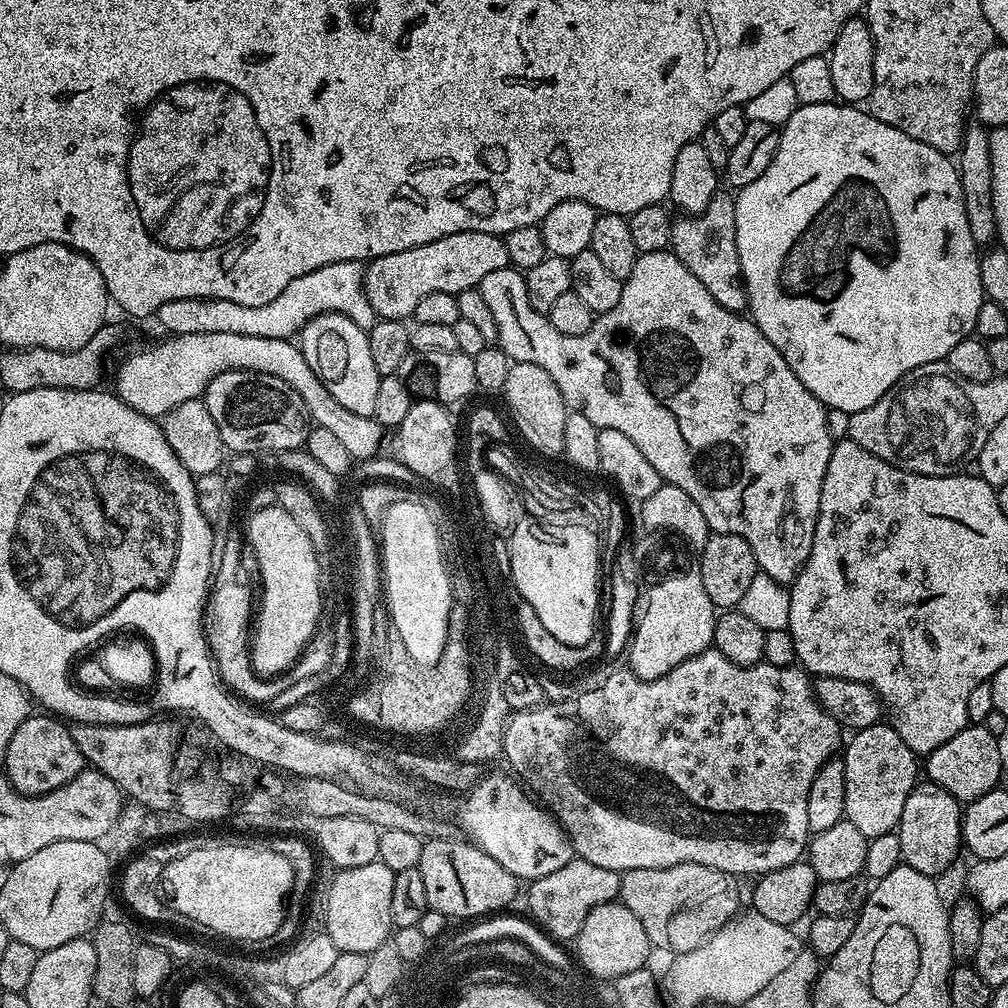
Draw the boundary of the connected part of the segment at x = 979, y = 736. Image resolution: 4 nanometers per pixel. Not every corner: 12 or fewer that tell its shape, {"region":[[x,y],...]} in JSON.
{"region":[[969,726],[927,753],[927,779],[955,800],[1001,783],[1001,741]]}

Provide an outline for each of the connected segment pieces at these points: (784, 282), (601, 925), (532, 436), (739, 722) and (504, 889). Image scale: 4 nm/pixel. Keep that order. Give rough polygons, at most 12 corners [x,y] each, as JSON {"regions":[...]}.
{"regions":[[[800,104],[735,193],[753,324],[833,413],[973,335],[957,165]],[[619,902],[590,910],[574,947],[606,981],[649,963],[642,922]],[[513,363],[502,393],[533,453],[563,457],[570,409],[554,378]],[[715,646],[513,711],[579,859],[759,878],[842,744]],[[464,838],[425,839],[429,908],[453,921],[503,913],[518,881]]]}

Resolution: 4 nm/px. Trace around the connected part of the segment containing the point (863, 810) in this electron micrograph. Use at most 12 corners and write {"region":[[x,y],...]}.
{"region":[[888,722],[842,748],[844,819],[896,832],[917,753]]}

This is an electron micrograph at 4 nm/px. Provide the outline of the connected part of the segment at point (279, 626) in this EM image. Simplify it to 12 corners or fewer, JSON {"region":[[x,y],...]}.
{"region":[[278,503],[247,518],[257,555],[252,669],[277,678],[319,622],[319,562]]}

